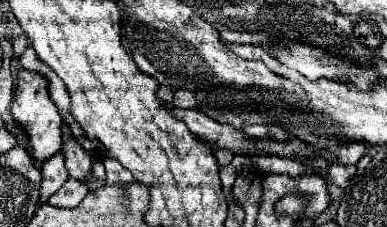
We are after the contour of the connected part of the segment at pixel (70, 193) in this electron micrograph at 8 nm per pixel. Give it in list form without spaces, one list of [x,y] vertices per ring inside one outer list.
[[[69,178],[51,198],[49,204],[51,206],[63,206],[63,208],[75,208],[77,204],[81,204],[81,200],[87,196],[89,188],[85,184],[79,184],[79,180]]]

